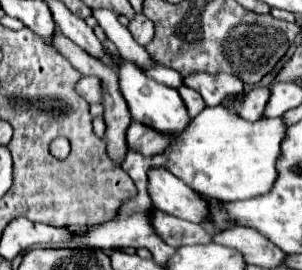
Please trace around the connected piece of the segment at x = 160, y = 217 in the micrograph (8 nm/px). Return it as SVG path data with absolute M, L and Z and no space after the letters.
M158 208L150 210L150 224L154 232L172 248L180 248L186 244L210 244L212 242L212 234L200 224L184 222Z

